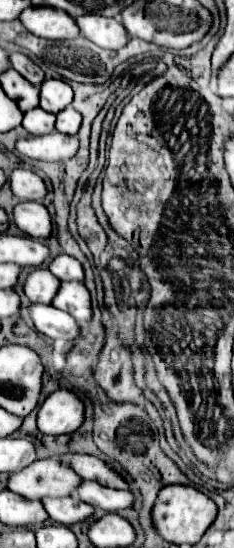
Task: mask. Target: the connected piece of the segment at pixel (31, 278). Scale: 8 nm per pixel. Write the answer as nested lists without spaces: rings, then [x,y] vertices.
[[[38,267],[28,273],[24,281],[24,293],[30,301],[50,303],[56,293],[56,285],[60,285],[60,281],[46,267]]]

